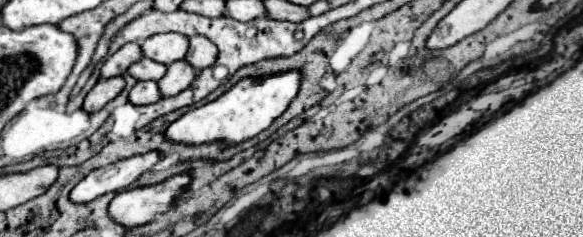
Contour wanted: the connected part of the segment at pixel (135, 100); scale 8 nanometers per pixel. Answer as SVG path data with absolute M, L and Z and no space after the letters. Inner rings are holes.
M137 81L129 93L129 101L133 105L149 105L159 99L161 99L161 93L155 81Z

